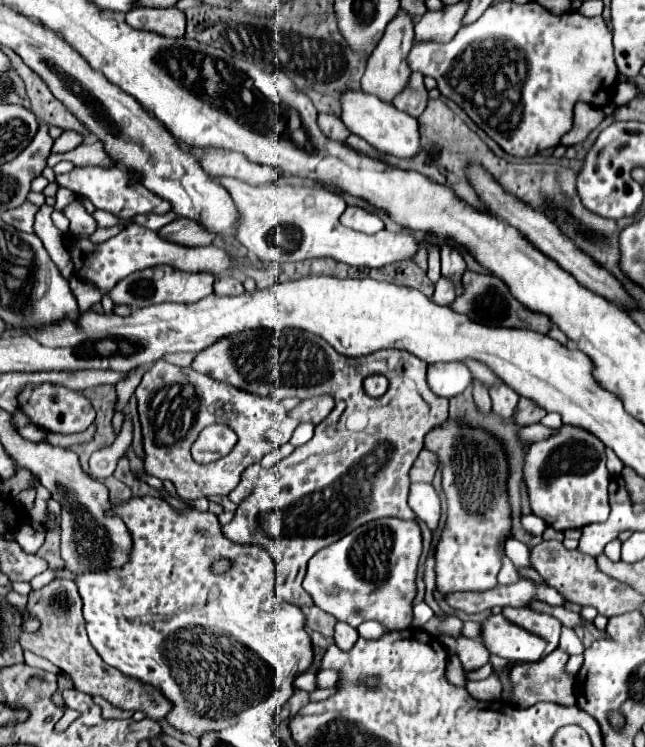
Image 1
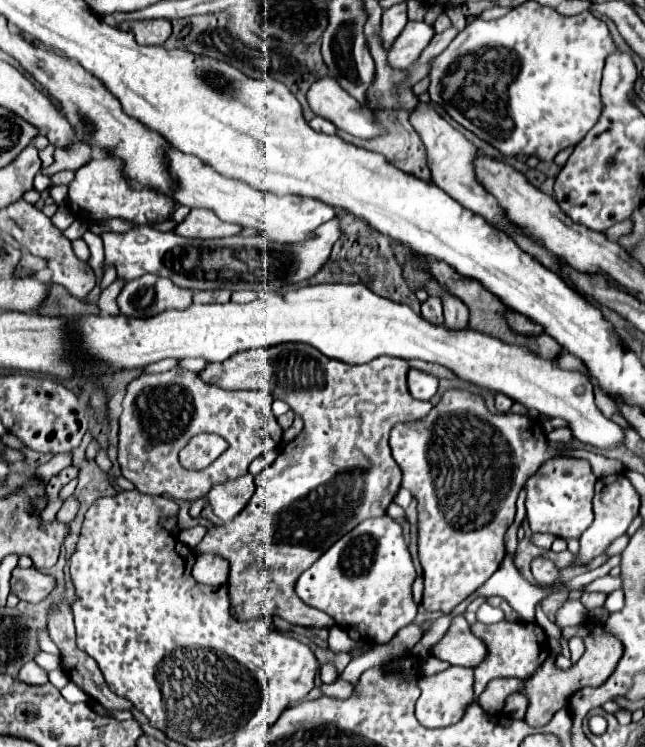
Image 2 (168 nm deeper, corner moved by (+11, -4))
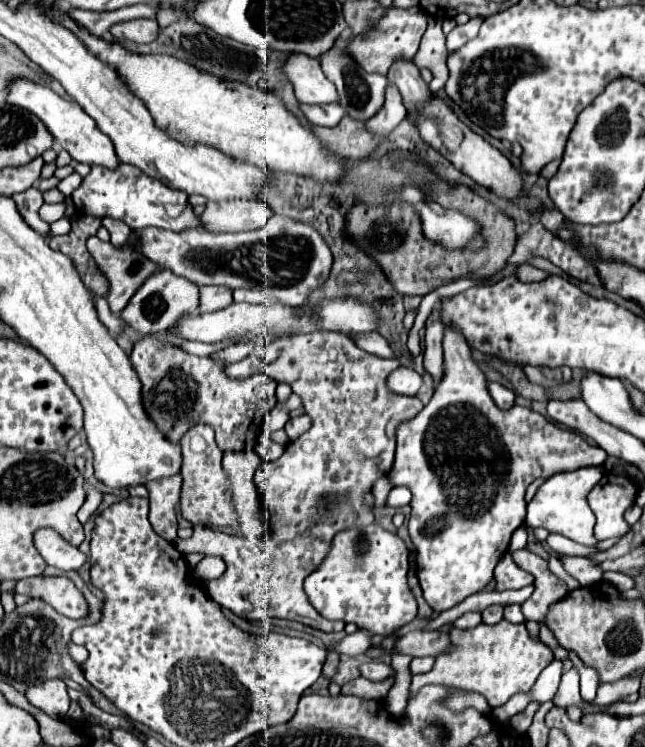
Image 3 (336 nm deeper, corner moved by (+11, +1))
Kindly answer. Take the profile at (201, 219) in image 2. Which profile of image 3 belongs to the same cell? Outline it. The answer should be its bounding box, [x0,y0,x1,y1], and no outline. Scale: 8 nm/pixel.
[201,199,273,231]

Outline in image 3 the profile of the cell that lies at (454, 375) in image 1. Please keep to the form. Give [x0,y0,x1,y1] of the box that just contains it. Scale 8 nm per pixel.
[387,367,423,395]

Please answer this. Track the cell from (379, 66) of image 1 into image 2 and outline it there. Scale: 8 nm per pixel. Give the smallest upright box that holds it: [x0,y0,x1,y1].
[379,4,407,50]

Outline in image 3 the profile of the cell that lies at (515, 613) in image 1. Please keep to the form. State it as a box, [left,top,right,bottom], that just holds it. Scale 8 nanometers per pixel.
[409,619,553,707]

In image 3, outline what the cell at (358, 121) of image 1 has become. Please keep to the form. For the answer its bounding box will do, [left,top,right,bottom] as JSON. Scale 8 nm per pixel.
[281,53,337,103]

